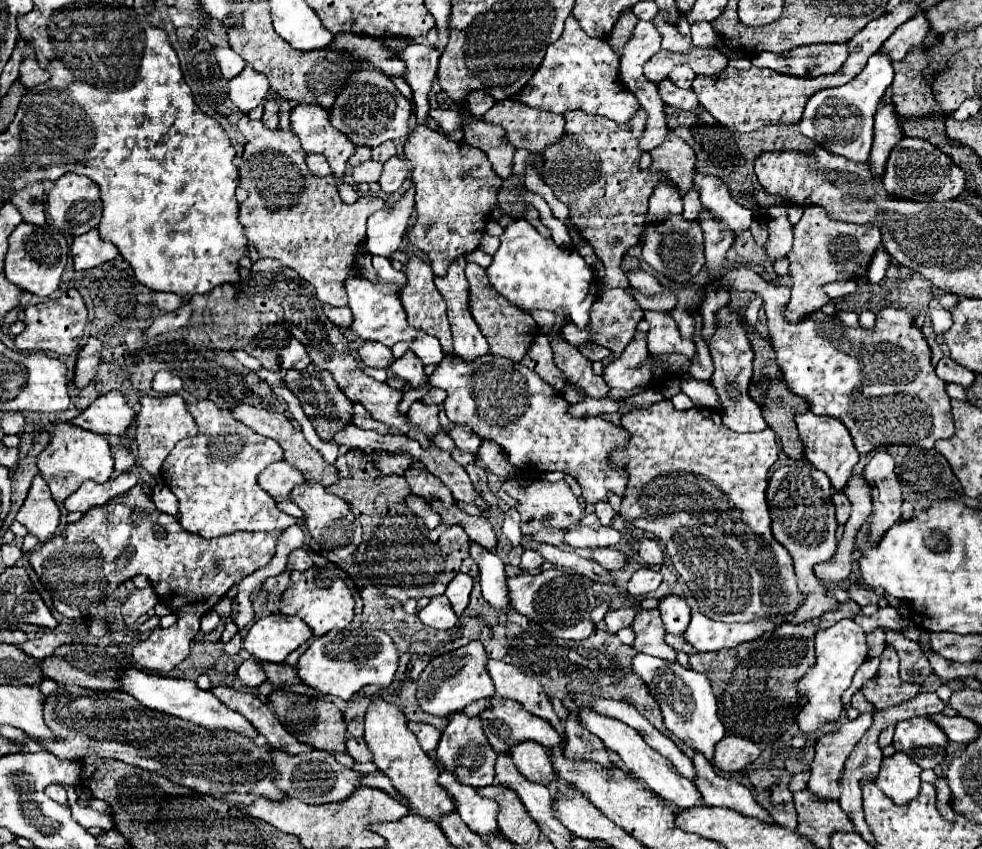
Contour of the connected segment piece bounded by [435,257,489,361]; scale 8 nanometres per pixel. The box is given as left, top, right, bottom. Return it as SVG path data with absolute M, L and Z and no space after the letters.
M457 257L443 277L435 277L435 285L447 303L447 315L453 331L455 353L465 361L475 361L489 353L487 339L469 313L469 293L465 279L465 257Z

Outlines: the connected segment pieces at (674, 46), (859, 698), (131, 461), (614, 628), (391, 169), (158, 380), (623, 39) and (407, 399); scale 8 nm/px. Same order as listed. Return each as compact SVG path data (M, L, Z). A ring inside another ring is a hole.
M661 9L651 21L661 33L661 49L687 51L691 47L691 33L687 17L677 9Z
M857 691L857 693L853 695L853 699L851 699L851 707L857 709L859 713L865 713L865 711L873 711L873 713L875 713L875 711L877 711L877 709L863 697L861 691Z
M123 443L111 445L111 453L113 453L113 461L115 461L117 471L127 471L135 465L135 457L127 445L123 445Z
M633 607L630 609L619 609L611 612L604 618L605 629L607 629L609 633L613 633L613 635L615 635L619 629L623 629L623 627L629 627L629 625L633 623L635 615L637 615L637 609L633 609Z
M391 157L385 167L383 167L383 173L379 177L379 185L381 185L381 191L383 193L395 193L403 181L407 179L409 175L409 167L407 167L407 161L405 159L399 159L399 157Z
M159 371L153 379L153 389L157 393L163 393L163 395L171 395L171 393L177 393L181 389L181 379L169 371Z
M623 11L621 19L617 21L617 25L613 27L611 35L609 35L609 45L615 49L615 53L619 53L619 49L623 49L623 45L627 43L627 39L631 39L631 31L635 29L637 17L633 15L633 11Z
M429 380L423 385L423 387L420 388L411 388L404 392L403 398L398 406L398 409L401 414L406 414L409 410L410 406L415 402L416 400L421 400L425 393L429 391L431 388Z

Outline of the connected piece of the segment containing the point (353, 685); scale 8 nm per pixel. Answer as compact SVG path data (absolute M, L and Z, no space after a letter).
M341 629L313 639L309 649L299 657L297 673L301 681L323 695L335 695L349 701L365 685L389 687L399 663L399 651L385 631Z

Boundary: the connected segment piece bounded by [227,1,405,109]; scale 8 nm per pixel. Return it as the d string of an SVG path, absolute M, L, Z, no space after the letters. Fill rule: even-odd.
M267 1L249 3L247 11L245 11L243 29L227 31L229 43L255 71L265 73L271 89L287 101L295 101L299 105L317 103L323 109L329 109L333 105L339 89L343 87L345 77L351 73L351 69L355 69L359 59L369 59L371 63L375 63L375 67L383 69L389 77L393 77L393 75L403 77L403 69L405 69L403 61L399 61L395 55L391 55L391 51L383 47L381 39L363 37L363 35L355 35L355 33L339 33L339 35L335 35L335 43L331 45L331 49L295 51L291 45L287 45L287 41L283 41L275 33L269 17L271 15L269 15Z

